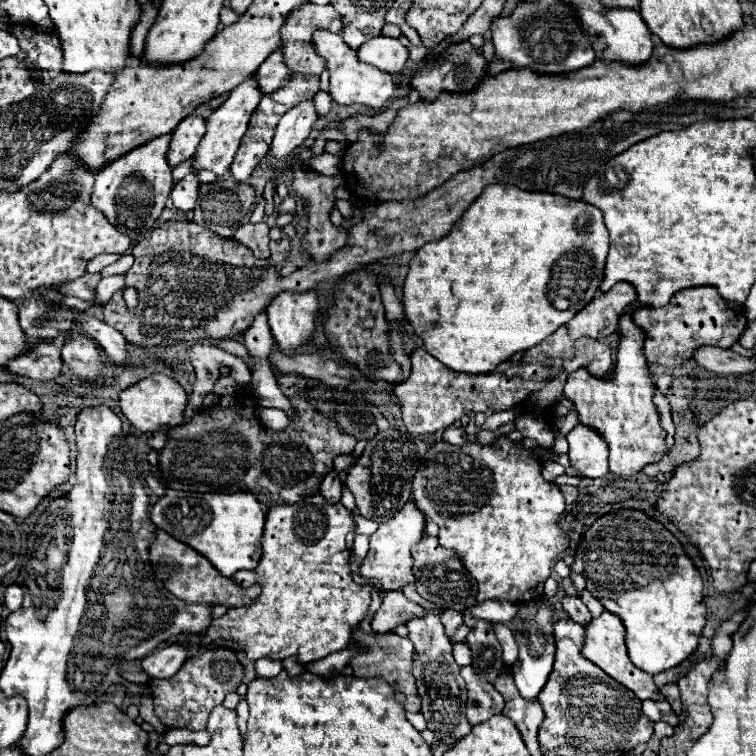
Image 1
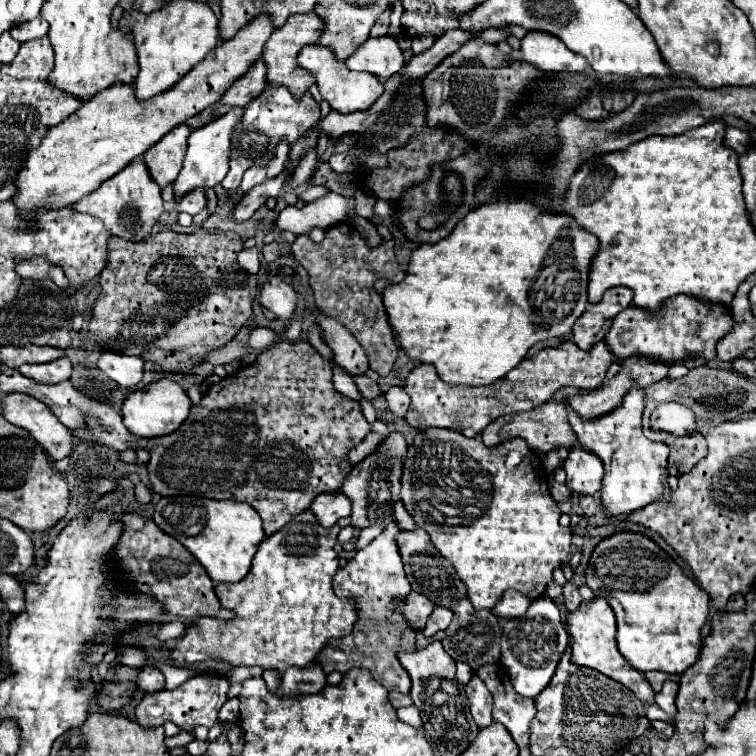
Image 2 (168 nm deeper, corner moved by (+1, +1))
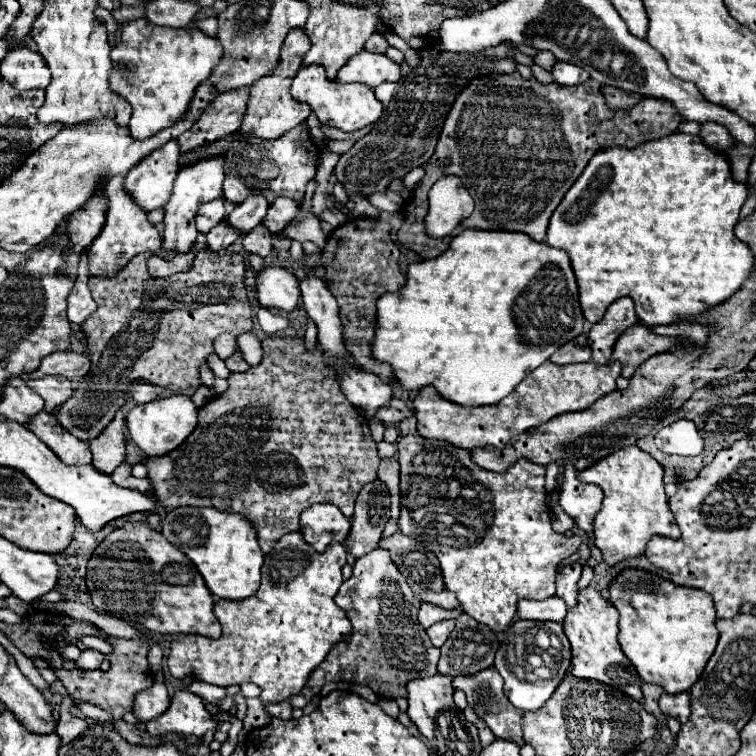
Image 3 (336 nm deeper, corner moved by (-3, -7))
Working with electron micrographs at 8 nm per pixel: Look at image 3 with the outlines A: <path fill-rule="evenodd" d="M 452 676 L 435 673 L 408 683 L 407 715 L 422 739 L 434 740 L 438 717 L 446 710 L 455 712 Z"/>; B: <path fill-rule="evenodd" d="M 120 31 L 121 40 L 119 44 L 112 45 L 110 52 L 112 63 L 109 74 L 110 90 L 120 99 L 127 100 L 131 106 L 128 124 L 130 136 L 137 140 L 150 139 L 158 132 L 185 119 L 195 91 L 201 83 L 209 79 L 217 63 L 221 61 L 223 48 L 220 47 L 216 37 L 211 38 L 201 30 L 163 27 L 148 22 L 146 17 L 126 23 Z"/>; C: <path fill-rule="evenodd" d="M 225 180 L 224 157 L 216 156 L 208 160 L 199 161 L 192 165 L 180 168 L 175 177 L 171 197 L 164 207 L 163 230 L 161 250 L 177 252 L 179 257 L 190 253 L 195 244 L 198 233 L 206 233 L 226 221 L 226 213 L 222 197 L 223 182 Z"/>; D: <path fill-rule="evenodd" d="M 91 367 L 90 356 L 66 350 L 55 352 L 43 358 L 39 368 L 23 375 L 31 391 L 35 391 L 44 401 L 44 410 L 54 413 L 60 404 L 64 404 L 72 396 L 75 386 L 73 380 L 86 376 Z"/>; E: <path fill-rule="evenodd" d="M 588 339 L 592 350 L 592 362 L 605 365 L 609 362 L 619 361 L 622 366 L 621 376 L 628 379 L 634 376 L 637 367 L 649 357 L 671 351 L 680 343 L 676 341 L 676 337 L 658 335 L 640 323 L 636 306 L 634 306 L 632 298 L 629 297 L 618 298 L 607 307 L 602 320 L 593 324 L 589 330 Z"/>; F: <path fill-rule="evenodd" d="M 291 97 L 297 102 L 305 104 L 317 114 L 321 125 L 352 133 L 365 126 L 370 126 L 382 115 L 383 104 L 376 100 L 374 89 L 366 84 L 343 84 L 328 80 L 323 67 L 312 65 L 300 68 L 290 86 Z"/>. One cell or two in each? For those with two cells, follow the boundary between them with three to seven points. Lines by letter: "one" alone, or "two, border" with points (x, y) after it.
A: one
B: one
C: two, border (221, 196), (206, 201), (197, 210), (194, 219), (198, 232)
D: two, border (26, 379), (28, 377), (37, 378), (48, 374), (58, 374), (71, 381)
E: two, border (639, 323), (630, 327), (616, 340), (609, 361)
F: one

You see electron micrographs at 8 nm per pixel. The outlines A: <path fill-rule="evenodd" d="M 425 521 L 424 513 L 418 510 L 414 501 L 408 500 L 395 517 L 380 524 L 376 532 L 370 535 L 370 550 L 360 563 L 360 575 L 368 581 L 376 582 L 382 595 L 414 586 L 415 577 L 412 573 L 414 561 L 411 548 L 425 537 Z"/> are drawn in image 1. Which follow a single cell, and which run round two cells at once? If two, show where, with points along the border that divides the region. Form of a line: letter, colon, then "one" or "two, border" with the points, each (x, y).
A: one

